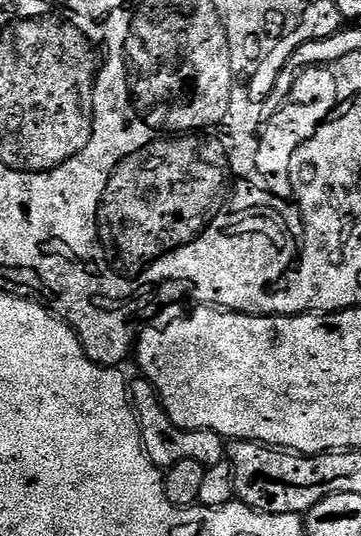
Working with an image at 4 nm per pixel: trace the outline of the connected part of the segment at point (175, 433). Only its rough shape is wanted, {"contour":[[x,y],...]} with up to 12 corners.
{"contour":[[129,383],[144,448],[160,468],[180,460],[227,461],[215,430],[185,430],[166,415],[158,390]]}

